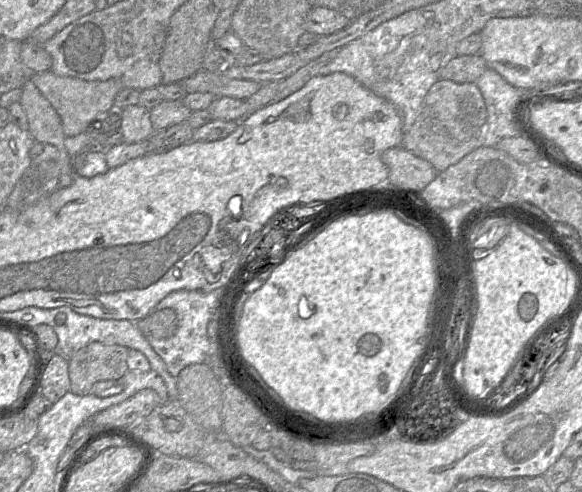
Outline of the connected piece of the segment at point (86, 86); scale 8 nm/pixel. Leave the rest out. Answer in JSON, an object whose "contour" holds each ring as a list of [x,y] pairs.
{"contour":[[[50,70],[34,73],[29,80],[58,113],[65,137],[86,132],[89,124],[97,119],[97,115],[112,111],[115,96],[125,88],[117,78],[88,81],[71,76],[59,76]]]}

